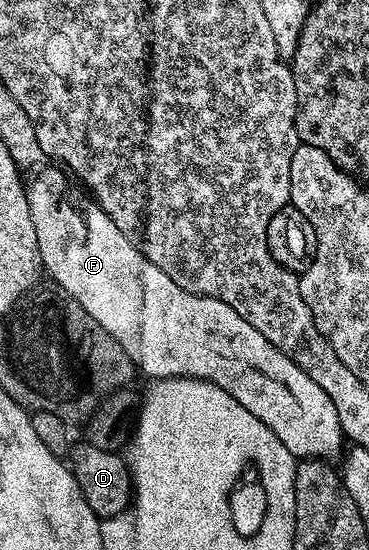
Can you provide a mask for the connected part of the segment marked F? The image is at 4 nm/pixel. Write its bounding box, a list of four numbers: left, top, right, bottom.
[25,169,345,460]

